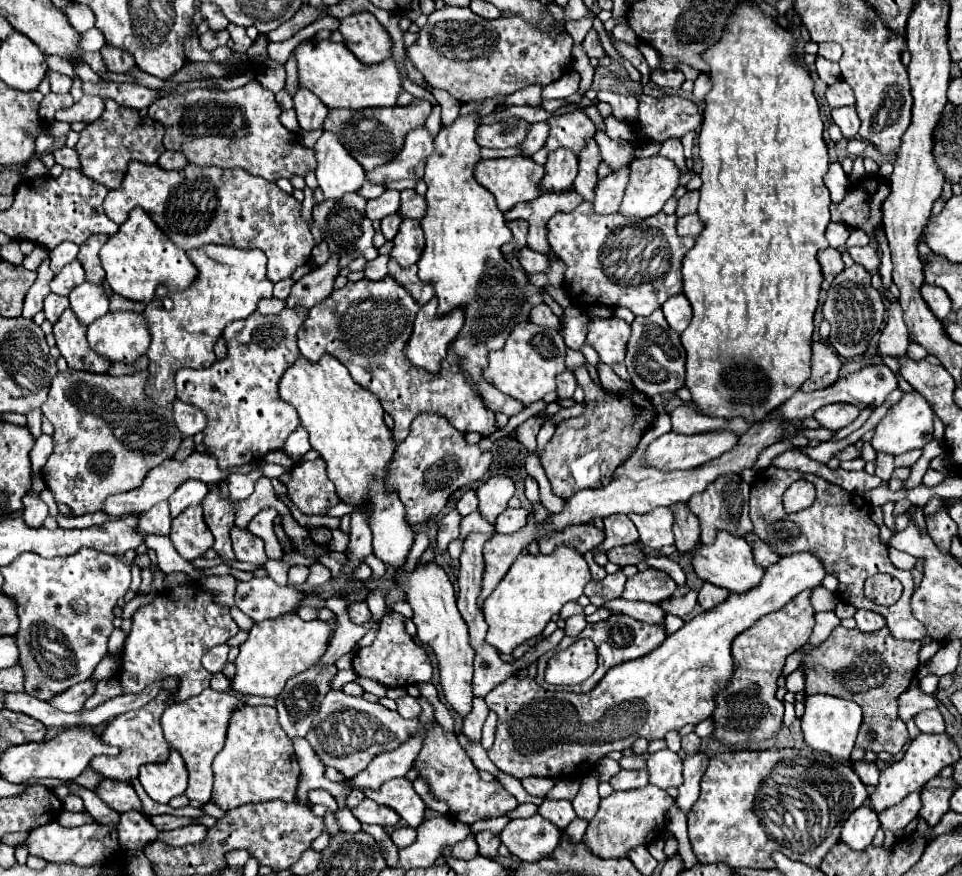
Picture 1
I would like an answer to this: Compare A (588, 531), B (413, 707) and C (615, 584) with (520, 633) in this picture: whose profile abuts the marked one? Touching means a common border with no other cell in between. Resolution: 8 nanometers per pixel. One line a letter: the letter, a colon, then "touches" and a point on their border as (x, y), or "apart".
A: touches (561, 546)
B: apart
C: touches (586, 584)

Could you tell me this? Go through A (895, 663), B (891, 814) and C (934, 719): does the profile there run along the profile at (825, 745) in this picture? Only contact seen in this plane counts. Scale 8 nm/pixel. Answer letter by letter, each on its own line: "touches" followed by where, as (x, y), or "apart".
A: touches (845, 699)
B: apart
C: apart

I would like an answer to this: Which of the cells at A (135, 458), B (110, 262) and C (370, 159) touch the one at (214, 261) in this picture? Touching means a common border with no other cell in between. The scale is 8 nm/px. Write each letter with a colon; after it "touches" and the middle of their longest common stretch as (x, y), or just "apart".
A: touches (148, 396)
B: touches (183, 288)
C: apart

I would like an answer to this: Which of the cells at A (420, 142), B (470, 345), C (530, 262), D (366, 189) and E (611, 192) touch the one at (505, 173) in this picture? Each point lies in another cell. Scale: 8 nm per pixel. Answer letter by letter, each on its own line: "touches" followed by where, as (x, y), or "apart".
A: apart
B: touches (485, 188)
C: apart
D: apart
E: apart

